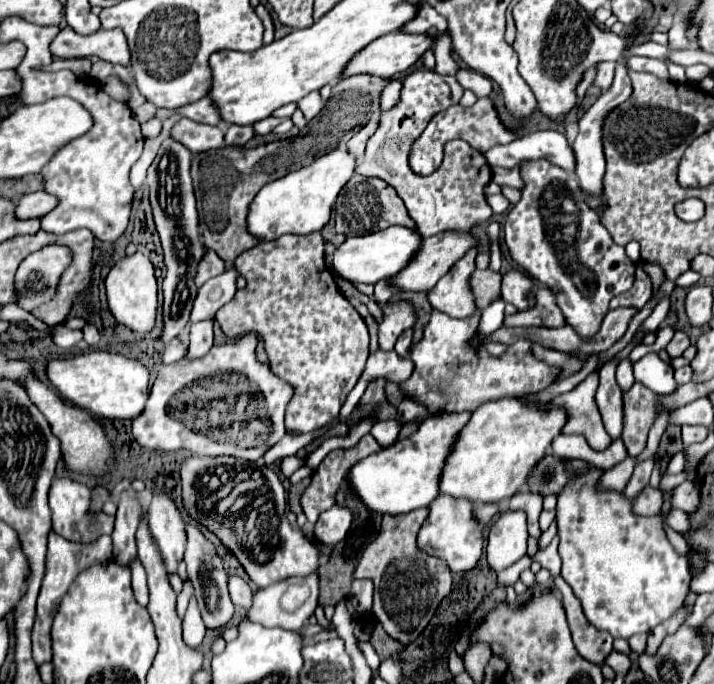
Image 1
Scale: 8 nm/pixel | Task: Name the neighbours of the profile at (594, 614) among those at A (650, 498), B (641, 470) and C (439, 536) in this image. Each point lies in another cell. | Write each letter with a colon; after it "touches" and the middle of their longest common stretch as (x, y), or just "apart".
A: touches (642, 515)
B: touches (627, 496)
C: apart

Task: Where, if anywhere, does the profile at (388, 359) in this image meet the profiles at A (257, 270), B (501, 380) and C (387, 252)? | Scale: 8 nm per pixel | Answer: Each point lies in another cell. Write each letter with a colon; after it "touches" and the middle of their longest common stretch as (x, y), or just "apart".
A: touches (357, 381)
B: touches (409, 360)
C: apart

